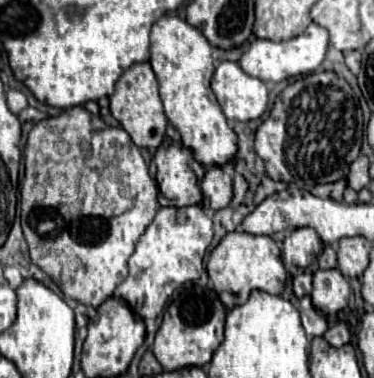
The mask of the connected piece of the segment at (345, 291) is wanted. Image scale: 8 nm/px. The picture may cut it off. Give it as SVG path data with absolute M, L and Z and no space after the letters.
M333 268L333 270L317 270L313 274L313 306L325 314L333 316L339 310L343 310L349 302L351 296L351 286L345 280L345 276Z

